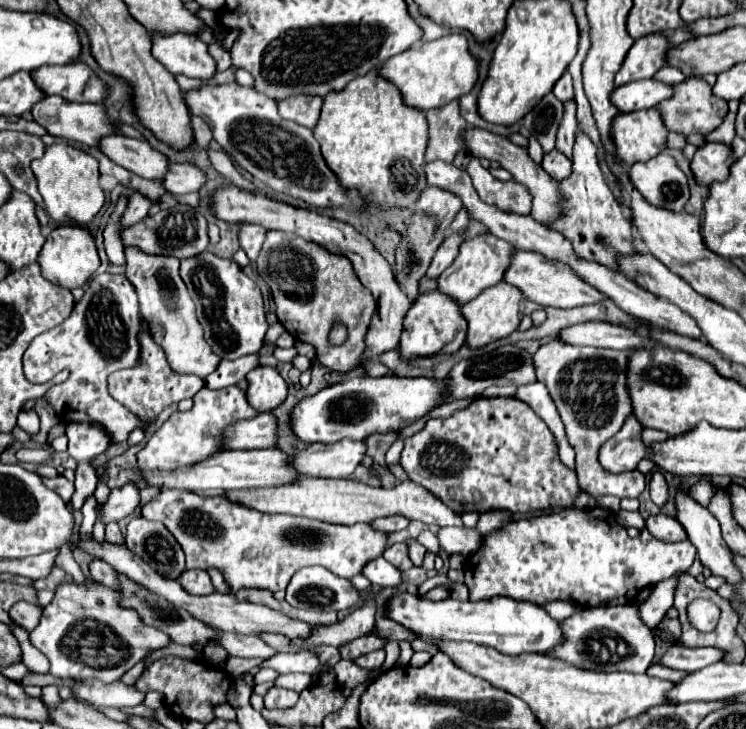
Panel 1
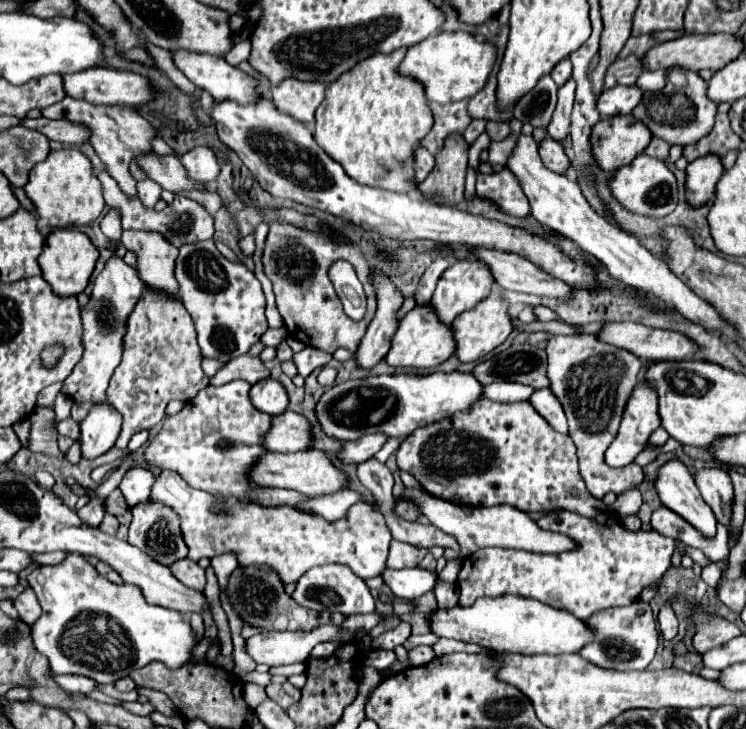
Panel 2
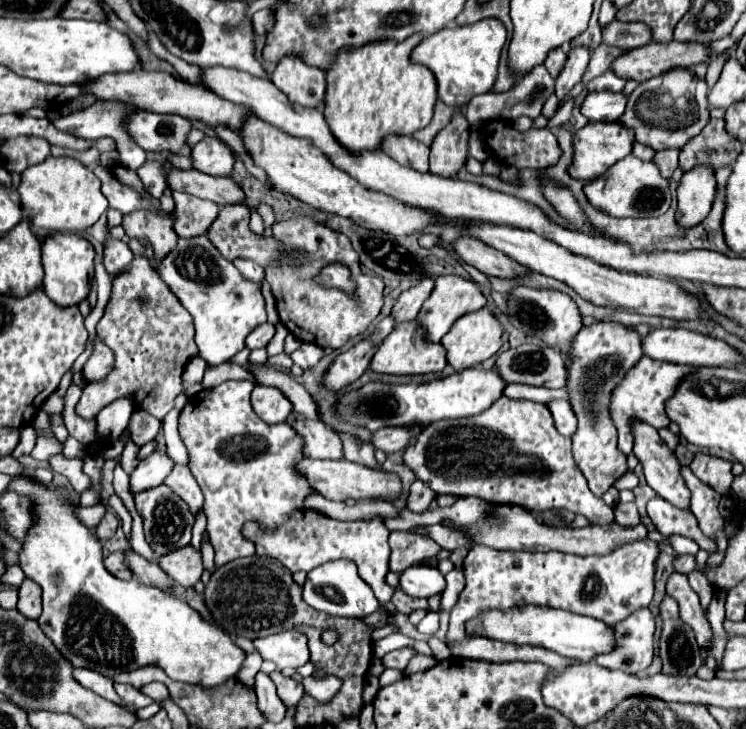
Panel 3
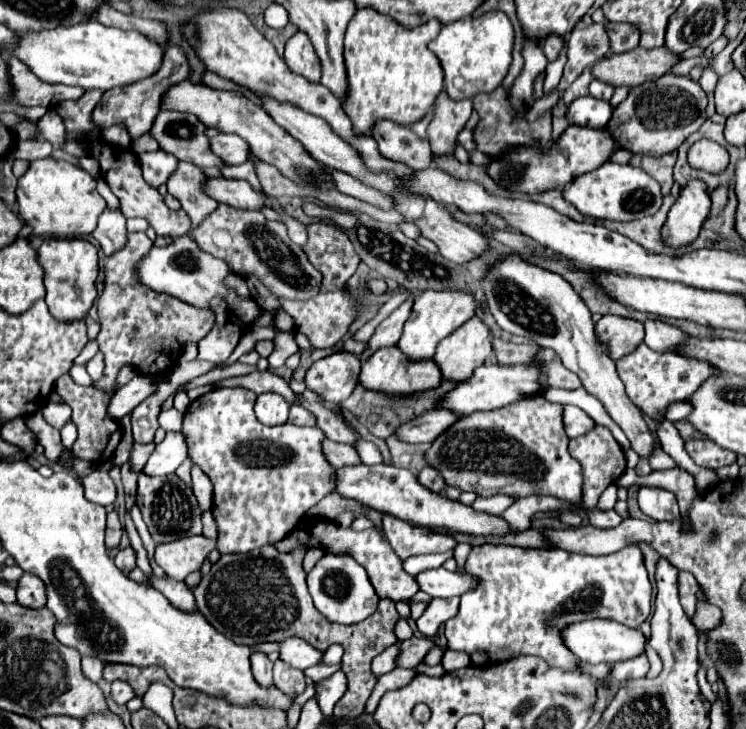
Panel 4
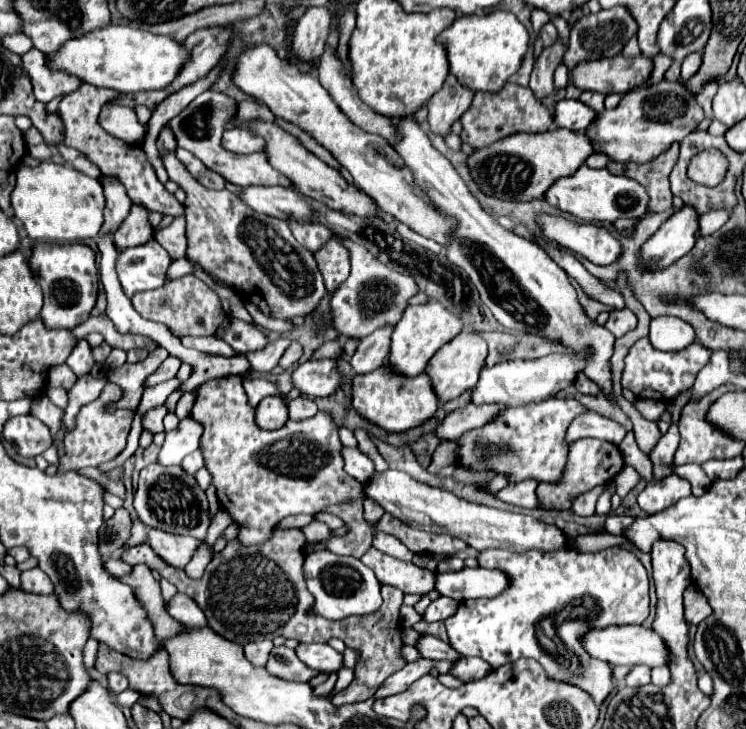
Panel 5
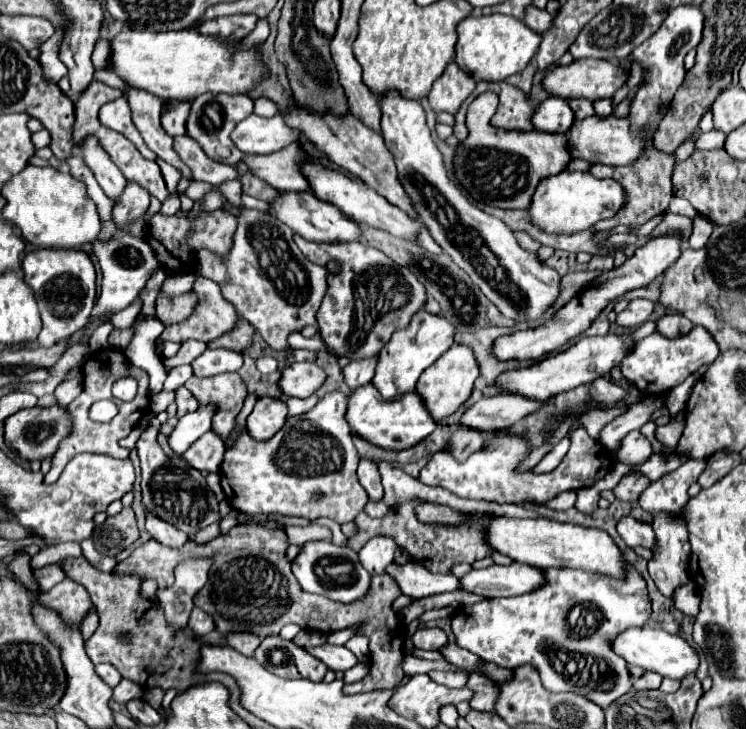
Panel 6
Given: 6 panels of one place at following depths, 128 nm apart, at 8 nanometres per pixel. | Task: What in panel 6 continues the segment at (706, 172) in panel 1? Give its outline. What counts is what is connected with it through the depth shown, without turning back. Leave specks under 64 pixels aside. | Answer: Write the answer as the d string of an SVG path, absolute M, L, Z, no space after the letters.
M668 232L666 236L660 236L660 238L652 238L648 240L644 246L640 246L632 258L628 258L624 262L624 266L620 268L614 268L610 272L604 272L596 282L594 286L590 286L588 290L584 290L580 296L576 296L572 302L568 302L562 310L556 312L556 316L548 322L544 322L542 326L538 328L528 328L528 330L518 330L510 336L502 336L496 340L494 344L494 356L498 360L510 360L510 358L516 358L516 360L540 360L542 356L558 350L564 342L568 342L570 338L574 336L580 336L588 326L590 322L602 312L602 308L610 302L610 300L616 300L618 296L622 296L624 292L628 290L634 290L634 288L642 288L642 286L648 286L652 280L656 280L660 274L664 274L664 270L668 270L680 256L680 236L678 232Z

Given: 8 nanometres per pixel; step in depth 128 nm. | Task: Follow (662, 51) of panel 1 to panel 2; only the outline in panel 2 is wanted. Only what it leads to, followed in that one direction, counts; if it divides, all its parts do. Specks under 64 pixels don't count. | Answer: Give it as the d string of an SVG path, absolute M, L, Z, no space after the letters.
M630 54L626 58L620 58L608 68L604 88L612 88L612 86L618 86L618 84L632 86L632 84L636 84L636 80L642 72L644 72L644 68L642 68L638 56Z

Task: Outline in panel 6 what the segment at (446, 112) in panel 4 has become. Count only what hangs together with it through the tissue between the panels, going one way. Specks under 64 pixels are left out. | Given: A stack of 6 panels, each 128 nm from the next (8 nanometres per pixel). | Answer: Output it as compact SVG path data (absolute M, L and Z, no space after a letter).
M450 62L446 66L444 74L434 82L434 86L428 94L430 108L436 114L438 112L456 114L458 108L462 106L462 102L472 94L474 86L476 86L476 82L466 72L460 72L460 68L456 68Z

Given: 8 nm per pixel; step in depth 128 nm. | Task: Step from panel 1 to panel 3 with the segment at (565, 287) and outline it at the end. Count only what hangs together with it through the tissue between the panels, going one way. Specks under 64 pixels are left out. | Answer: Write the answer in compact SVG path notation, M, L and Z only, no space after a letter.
M460 236L452 248L456 254L468 262L470 266L478 268L486 276L496 276L496 278L508 278L508 280L518 280L526 276L530 270L516 260L508 258L502 252L496 252L494 248L488 248L486 244L480 244L480 240L472 240L470 236Z

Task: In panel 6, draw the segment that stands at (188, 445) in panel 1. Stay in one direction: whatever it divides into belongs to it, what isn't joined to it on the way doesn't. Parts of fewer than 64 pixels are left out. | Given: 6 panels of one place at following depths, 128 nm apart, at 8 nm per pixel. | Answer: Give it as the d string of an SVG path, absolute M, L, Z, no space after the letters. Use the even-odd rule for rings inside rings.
M230 372L212 378L192 376L186 382L186 388L194 394L200 406L216 406L216 414L212 418L212 432L218 434L226 444L232 432L236 430L236 416L240 414L242 402L248 394L240 374ZM342 392L326 394L310 412L300 416L290 416L280 432L270 440L254 440L246 428L240 430L232 446L226 446L222 464L220 464L220 486L226 494L226 502L238 512L258 516L258 514L282 514L282 516L304 516L310 520L332 518L338 524L352 522L356 514L366 506L368 494L360 486L356 476L358 452L352 442L350 426L344 418L348 398Z

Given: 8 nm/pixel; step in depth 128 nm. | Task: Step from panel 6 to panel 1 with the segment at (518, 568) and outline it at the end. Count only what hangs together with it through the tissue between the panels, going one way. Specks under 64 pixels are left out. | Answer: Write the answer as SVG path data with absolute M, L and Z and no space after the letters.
M382 556L370 560L364 568L362 568L362 574L372 582L372 586L398 586L402 582L402 576L400 576L400 570L392 564L388 564Z

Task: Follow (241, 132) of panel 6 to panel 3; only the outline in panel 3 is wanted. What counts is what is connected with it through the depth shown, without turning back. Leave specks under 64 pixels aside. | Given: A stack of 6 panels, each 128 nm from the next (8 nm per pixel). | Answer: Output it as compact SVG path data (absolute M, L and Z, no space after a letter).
M202 138L192 148L192 168L210 176L230 176L234 152L220 138Z

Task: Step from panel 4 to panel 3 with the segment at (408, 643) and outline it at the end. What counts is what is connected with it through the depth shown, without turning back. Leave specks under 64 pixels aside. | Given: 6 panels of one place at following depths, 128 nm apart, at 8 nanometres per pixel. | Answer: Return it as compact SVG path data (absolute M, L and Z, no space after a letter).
M402 648L402 650L394 650L394 652L388 652L384 658L382 658L382 666L384 668L398 668L398 670L404 670L408 660L414 656L414 650L410 648Z

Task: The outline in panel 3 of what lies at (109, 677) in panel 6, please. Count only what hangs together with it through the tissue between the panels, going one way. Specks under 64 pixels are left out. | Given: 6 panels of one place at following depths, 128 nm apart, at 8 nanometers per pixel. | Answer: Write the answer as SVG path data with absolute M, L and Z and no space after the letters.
M114 682L114 688L116 688L116 692L118 692L120 698L124 698L126 702L130 702L130 704L134 704L134 706L138 706L138 708L144 708L144 706L148 706L148 704L154 702L152 698L144 696L140 690L136 690L136 688L128 686L128 684L118 684L118 682Z

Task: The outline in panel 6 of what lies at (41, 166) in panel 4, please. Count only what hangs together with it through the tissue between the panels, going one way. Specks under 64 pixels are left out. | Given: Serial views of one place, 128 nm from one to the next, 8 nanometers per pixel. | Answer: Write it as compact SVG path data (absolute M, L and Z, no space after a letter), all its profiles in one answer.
M28 164L20 174L12 176L12 180L2 188L6 198L6 206L2 210L2 218L12 222L24 240L34 244L36 248L80 248L86 242L94 242L100 232L100 218L96 212L96 204L86 194L86 184L72 178L66 172L60 172L52 166L32 166Z

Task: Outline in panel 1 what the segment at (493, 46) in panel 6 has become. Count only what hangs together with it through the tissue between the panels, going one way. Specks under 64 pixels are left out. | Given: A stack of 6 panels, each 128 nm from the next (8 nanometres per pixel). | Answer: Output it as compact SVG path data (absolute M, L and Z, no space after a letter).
M448 34L392 56L378 74L398 88L406 106L426 112L468 94L478 78L478 62L466 50L466 38L462 34Z

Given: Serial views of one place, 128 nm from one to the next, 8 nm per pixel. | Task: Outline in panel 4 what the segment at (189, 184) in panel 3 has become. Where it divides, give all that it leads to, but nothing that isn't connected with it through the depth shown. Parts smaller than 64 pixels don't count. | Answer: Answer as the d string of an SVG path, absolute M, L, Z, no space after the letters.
M224 176L208 178L204 184L204 192L216 202L224 202L224 204L230 204L234 208L244 208L244 210L260 210L262 206L266 206L266 200L268 200L262 194L254 192L248 182L228 180Z

